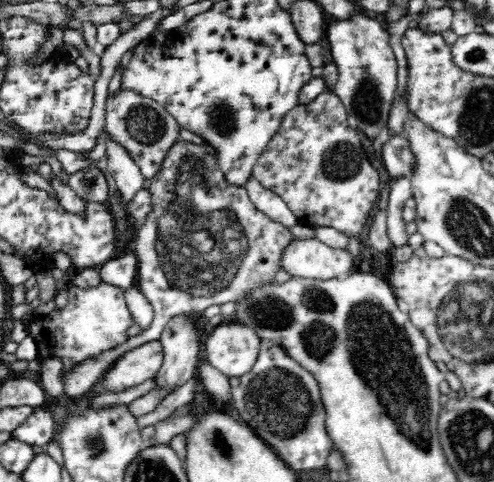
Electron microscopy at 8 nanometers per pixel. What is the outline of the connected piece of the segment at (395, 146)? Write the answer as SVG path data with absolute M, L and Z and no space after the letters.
M405 134L390 136L382 148L382 161L393 179L410 179L417 165L414 151Z

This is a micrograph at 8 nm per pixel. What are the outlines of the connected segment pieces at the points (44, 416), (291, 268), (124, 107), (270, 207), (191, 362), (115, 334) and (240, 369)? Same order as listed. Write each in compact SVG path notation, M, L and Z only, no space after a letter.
M36 408L26 422L22 423L12 433L12 438L29 445L44 446L53 440L56 430L56 420L52 412L47 409Z
M316 238L292 240L280 259L279 267L289 275L310 279L341 277L353 269L352 256L347 250L330 248Z
M120 86L117 92L110 92L109 97L107 96L105 121L107 132L113 134L119 144L132 155L145 179L152 178L158 172L166 150L174 140L178 139L181 128L165 106L123 86Z
M254 177L249 180L246 191L256 209L275 222L283 224L286 228L298 223L297 218L280 197L270 189L264 188Z
M184 315L169 320L159 340L164 346L164 357L152 383L166 396L195 378L201 342L194 321Z
M101 281L95 286L80 287L75 283L67 290L66 302L56 306L45 316L34 316L29 320L26 332L37 345L39 361L56 358L62 362L62 370L58 374L61 382L67 381L69 374L83 365L87 360L106 356L108 352L118 350L130 338L128 330L136 324L134 316L128 308L124 289Z
M228 320L211 331L206 340L206 357L226 376L240 378L252 370L261 342L254 329Z

